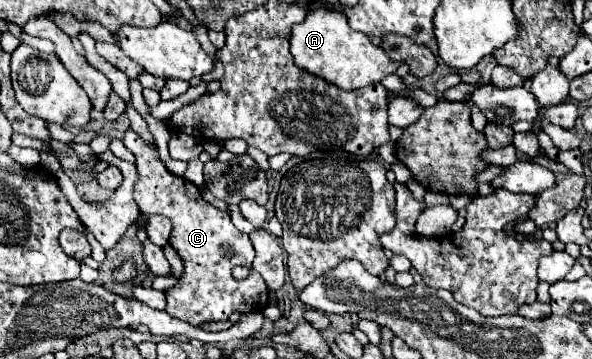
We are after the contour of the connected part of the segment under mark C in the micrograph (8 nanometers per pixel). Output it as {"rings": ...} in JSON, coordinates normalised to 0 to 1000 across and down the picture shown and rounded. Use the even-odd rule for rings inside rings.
{"rings":[[[223,359],[213,365],[209,404],[230,437],[233,504],[226,521],[226,560],[240,593],[277,599],[291,616],[287,682],[301,699],[311,733],[311,760],[294,799],[280,811],[280,861],[284,877],[314,894],[328,911],[338,911],[355,894],[382,894],[389,872],[432,872],[446,866],[453,850],[453,799],[436,755],[426,749],[429,688],[422,660],[402,643],[389,599],[372,588],[345,560],[338,526],[314,504],[311,493],[291,487],[267,437],[267,421],[247,404]],[[392,744],[419,744],[422,766],[409,783],[399,783]]]}

